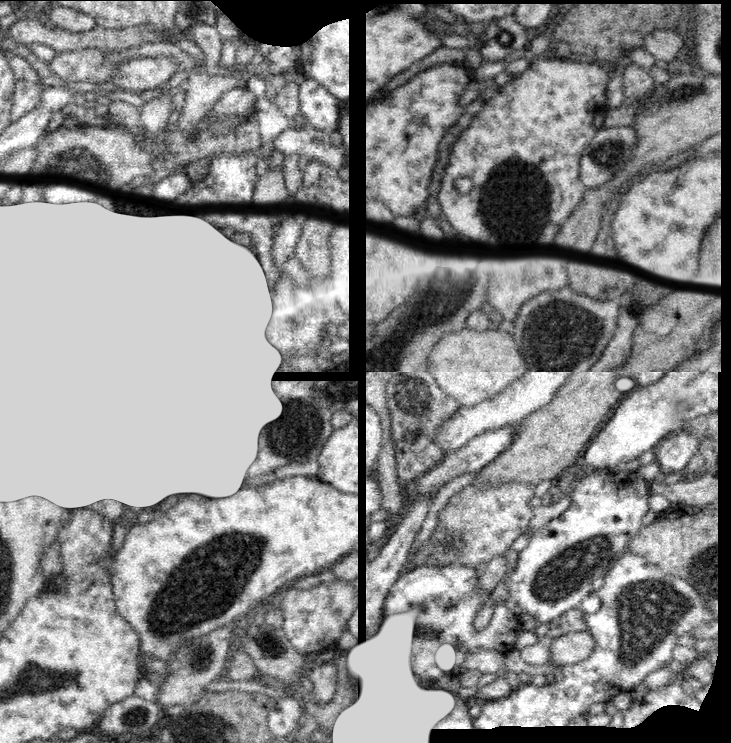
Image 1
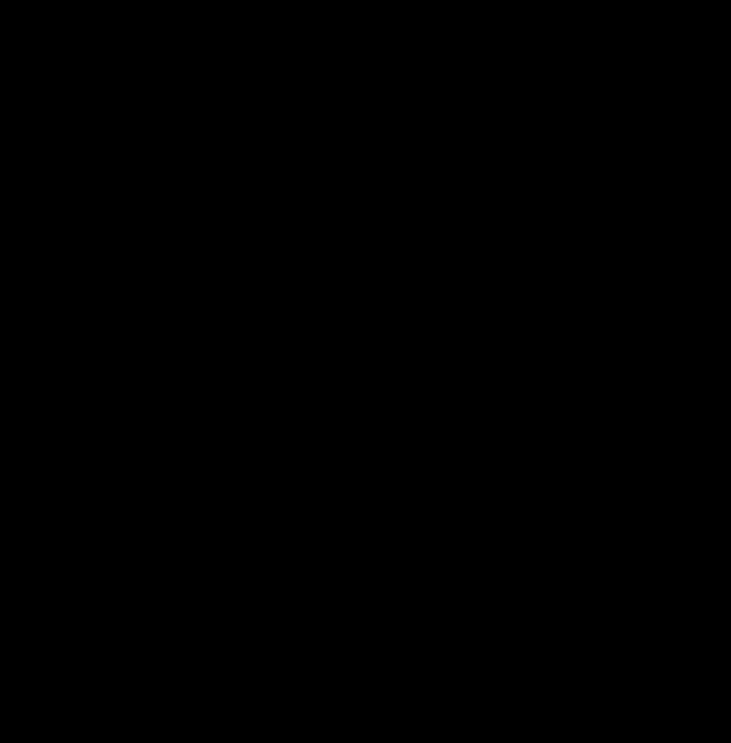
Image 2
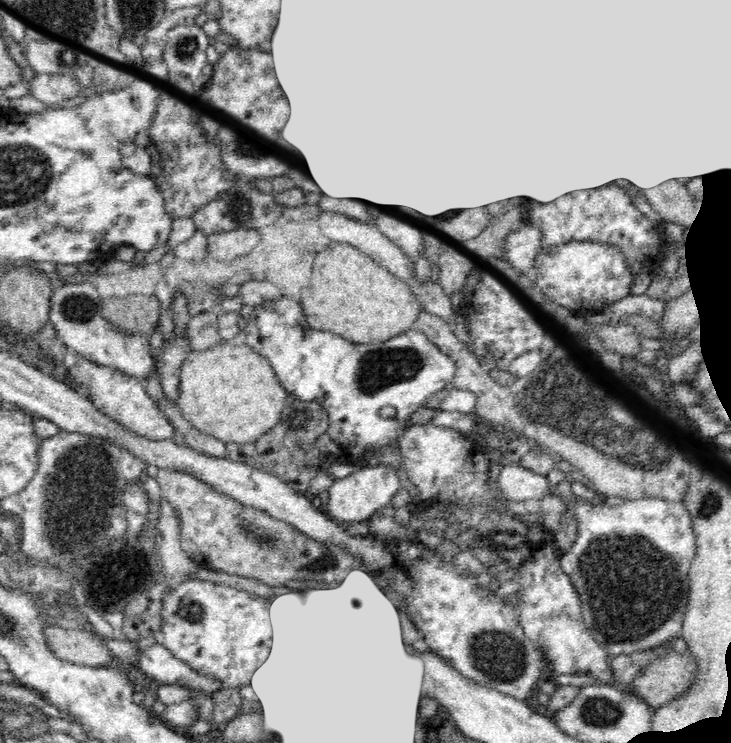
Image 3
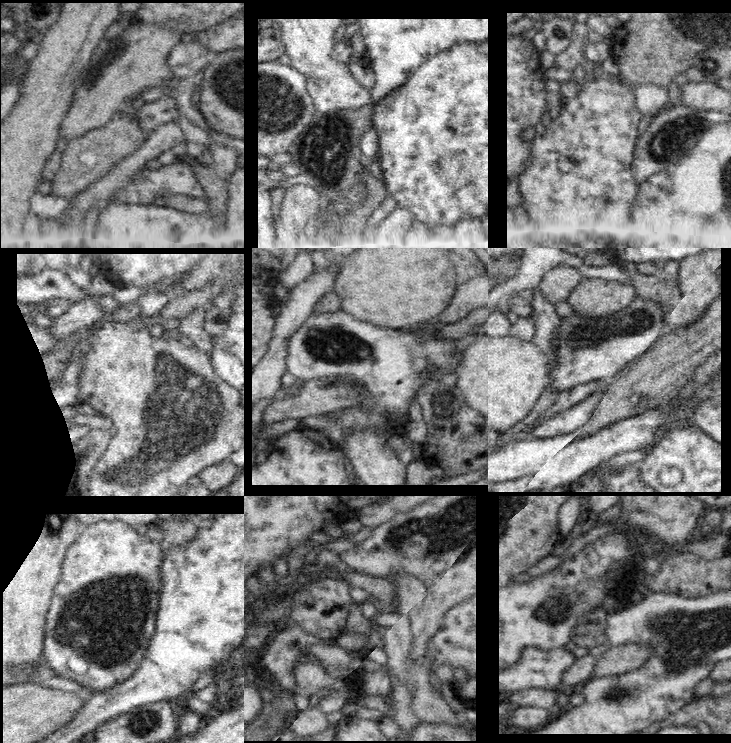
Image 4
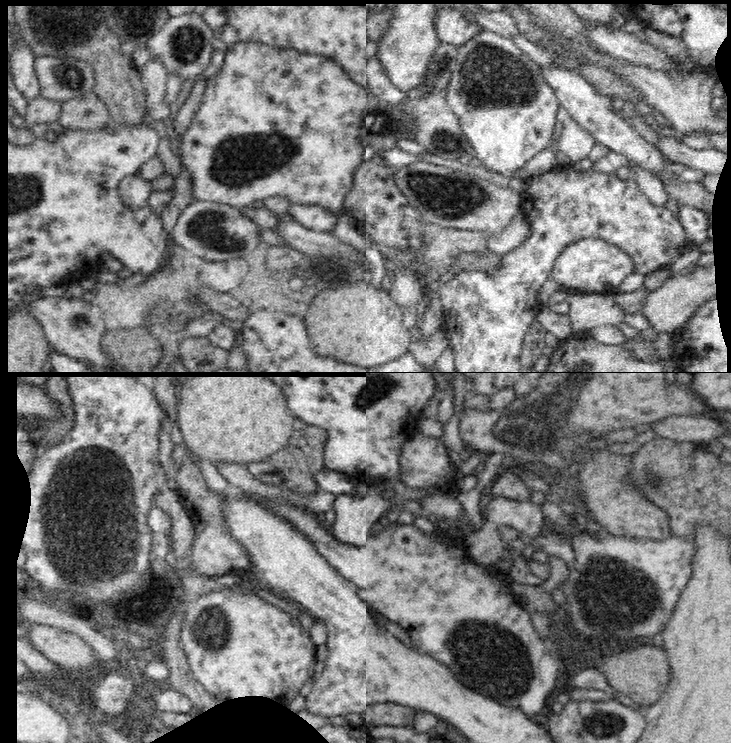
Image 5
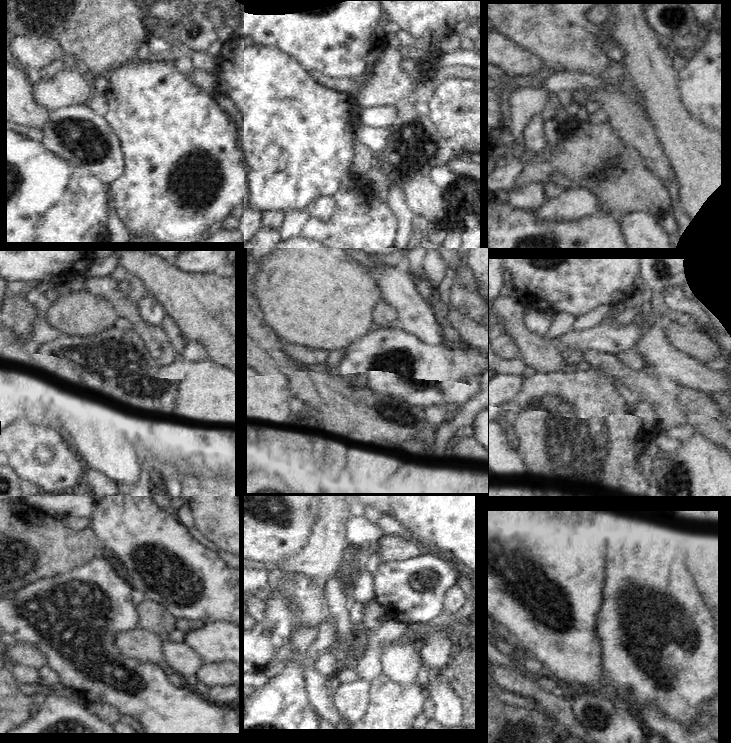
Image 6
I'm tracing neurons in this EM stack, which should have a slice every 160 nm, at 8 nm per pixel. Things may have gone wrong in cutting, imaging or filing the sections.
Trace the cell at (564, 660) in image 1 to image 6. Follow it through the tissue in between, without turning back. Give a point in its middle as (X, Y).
(148, 648)

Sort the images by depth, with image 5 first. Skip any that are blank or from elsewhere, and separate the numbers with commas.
5, 3, 4, 6, 1

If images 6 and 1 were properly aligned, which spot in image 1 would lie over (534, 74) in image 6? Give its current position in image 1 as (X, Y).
(151, 81)

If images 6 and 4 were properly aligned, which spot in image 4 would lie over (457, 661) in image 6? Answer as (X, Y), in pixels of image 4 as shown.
(275, 679)

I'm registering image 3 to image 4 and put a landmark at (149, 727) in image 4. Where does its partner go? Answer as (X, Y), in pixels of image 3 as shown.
(589, 712)

